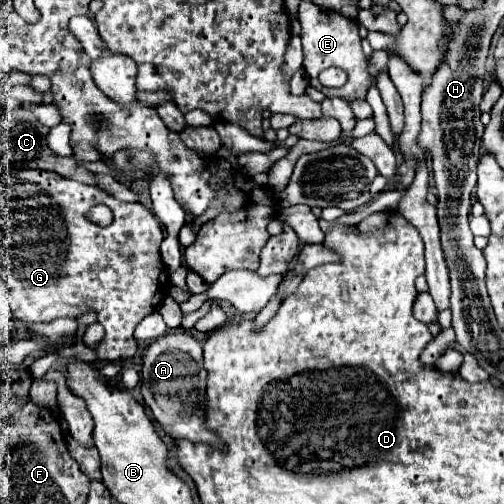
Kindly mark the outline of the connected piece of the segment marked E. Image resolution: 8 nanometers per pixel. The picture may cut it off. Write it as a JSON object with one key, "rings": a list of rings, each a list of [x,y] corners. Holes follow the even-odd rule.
{"rings":[[[301,1],[299,5],[299,21],[301,21],[301,33],[303,33],[303,69],[309,77],[309,85],[325,93],[327,97],[339,97],[345,101],[357,101],[365,99],[367,89],[371,87],[371,75],[367,71],[367,57],[361,49],[361,37],[359,37],[359,23],[355,19],[349,19],[341,15],[339,11],[321,9],[309,1]],[[327,67],[339,67],[347,73],[347,83],[339,89],[327,89],[319,83],[319,73]]]}

